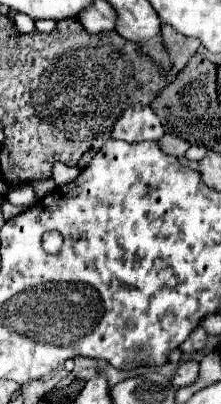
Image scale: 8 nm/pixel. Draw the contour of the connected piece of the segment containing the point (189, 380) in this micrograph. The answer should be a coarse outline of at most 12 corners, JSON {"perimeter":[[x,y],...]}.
{"perimeter":[[183,362],[171,376],[175,388],[197,380],[199,362]]}

